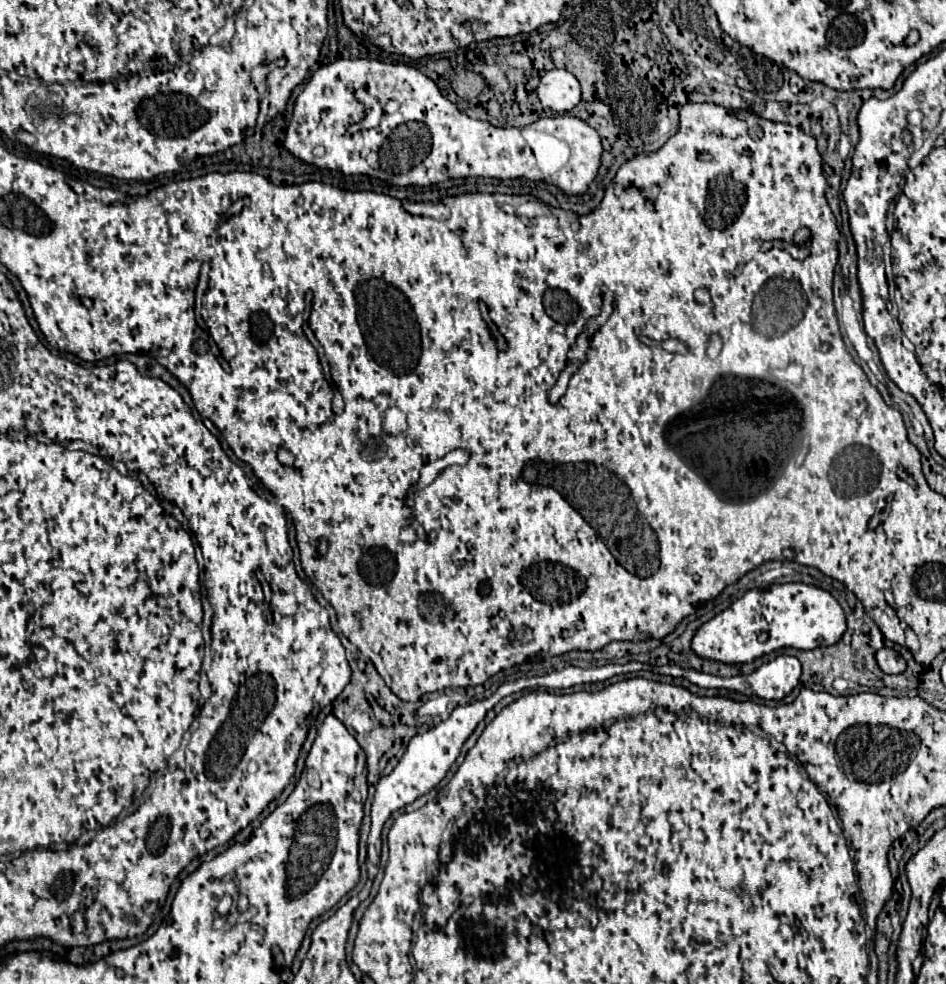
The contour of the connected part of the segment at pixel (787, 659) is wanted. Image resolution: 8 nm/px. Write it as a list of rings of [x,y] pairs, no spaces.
[[[778,656],[774,658],[772,662],[766,662],[762,664],[758,670],[754,670],[752,674],[748,676],[734,676],[734,678],[720,678],[720,676],[712,676],[712,674],[702,674],[702,672],[696,672],[696,670],[684,670],[680,666],[674,666],[674,664],[668,664],[668,666],[658,666],[658,668],[652,668],[654,672],[658,674],[668,674],[672,678],[686,678],[690,680],[692,684],[700,686],[700,688],[726,688],[726,690],[734,690],[734,692],[740,692],[744,696],[760,696],[764,700],[782,700],[786,694],[792,692],[792,688],[798,684],[800,680],[800,662],[798,658],[794,656]]]

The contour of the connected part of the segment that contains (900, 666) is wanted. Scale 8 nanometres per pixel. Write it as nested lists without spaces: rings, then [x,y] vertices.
[[[880,648],[876,652],[876,662],[884,674],[902,674],[906,670],[906,662],[892,648]]]

